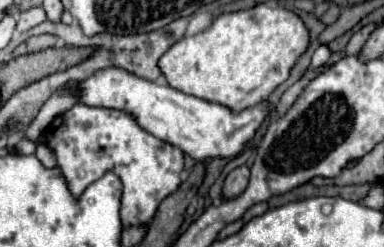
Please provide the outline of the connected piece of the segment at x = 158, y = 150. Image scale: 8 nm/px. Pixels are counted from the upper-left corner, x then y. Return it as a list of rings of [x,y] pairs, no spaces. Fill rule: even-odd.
[[[84,103],[74,105],[64,115],[58,115],[50,127],[44,131],[46,143],[54,149],[58,157],[58,167],[62,169],[70,191],[78,197],[88,187],[100,179],[106,171],[114,171],[122,179],[122,223],[144,225],[148,223],[160,201],[174,193],[180,185],[180,167],[184,169],[184,153],[170,143],[156,139],[148,131],[144,131],[136,119],[118,109],[106,107],[88,107]]]

